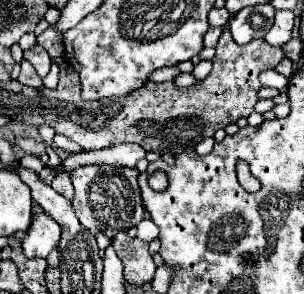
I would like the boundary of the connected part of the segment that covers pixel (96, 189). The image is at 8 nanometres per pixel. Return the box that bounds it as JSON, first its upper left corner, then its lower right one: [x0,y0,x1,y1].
[70,165,148,239]

